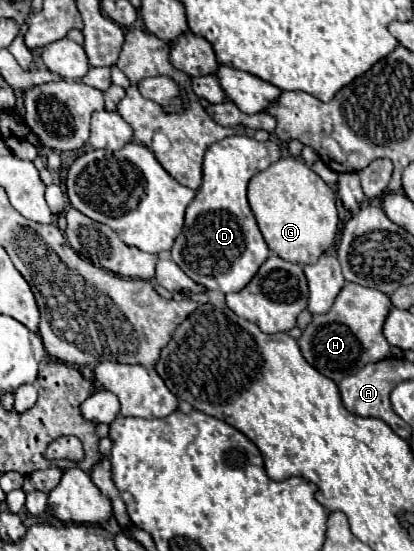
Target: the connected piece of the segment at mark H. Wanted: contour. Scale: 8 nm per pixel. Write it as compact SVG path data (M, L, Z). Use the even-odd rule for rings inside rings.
M345 283L339 291L333 309L327 315L313 315L313 321L303 331L299 347L303 357L321 375L339 383L345 375L357 373L367 363L377 363L391 355L391 347L383 337L383 323L391 311L391 299L369 287Z

